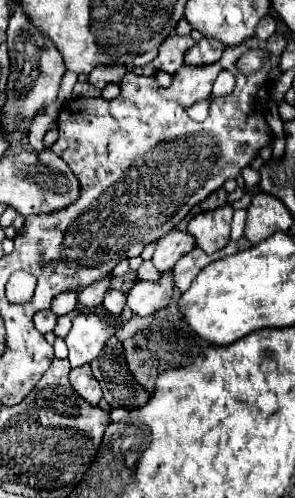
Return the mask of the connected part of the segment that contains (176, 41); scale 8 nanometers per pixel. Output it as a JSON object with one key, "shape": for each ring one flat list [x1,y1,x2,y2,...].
{"shape":[[169,35,161,47,159,47,159,55,155,57,153,65,157,71,165,71,165,73,175,73,181,65,183,65,183,55,187,49,193,47,193,39,191,37,181,37,181,35]]}

